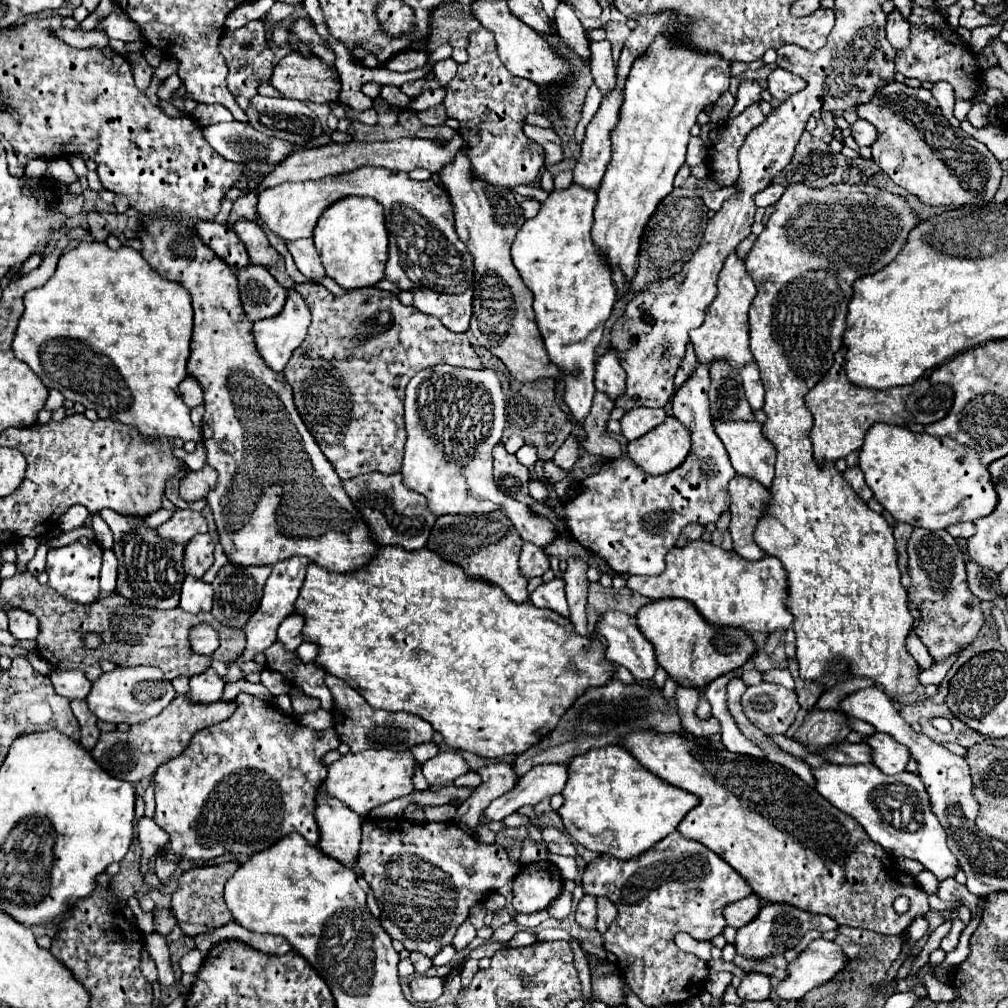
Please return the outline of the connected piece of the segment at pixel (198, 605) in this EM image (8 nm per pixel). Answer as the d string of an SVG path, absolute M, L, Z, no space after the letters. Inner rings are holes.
M185 577L183 591L181 591L181 603L179 607L187 613L209 613L213 605L213 589L209 583L203 583L195 577Z

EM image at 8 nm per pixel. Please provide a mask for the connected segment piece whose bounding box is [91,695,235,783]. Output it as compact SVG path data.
M177 695L175 701L163 713L157 717L151 717L143 723L131 725L131 729L125 733L113 731L113 733L101 733L97 745L93 747L91 755L99 763L99 767L107 769L111 777L137 783L143 777L151 777L161 763L165 763L171 757L177 757L191 741L191 737L215 723L225 721L235 711L233 701L215 701L211 705L191 705L185 695Z

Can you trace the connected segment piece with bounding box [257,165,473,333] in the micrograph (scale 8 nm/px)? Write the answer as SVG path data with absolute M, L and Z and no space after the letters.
M359 167L353 173L301 182L284 182L259 193L257 215L265 229L283 241L297 241L313 235L313 227L327 205L339 197L361 195L385 207L389 231L389 259L385 279L399 289L413 293L413 307L437 317L447 329L463 333L469 329L473 301L473 259L455 233L453 207L447 191L433 179L411 181L407 173L393 173L383 167Z

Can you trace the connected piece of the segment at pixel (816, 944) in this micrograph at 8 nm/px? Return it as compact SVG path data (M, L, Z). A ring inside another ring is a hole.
M819 937L787 965L787 977L779 981L773 991L781 1001L797 1001L813 987L833 979L845 963L847 957L841 947Z

